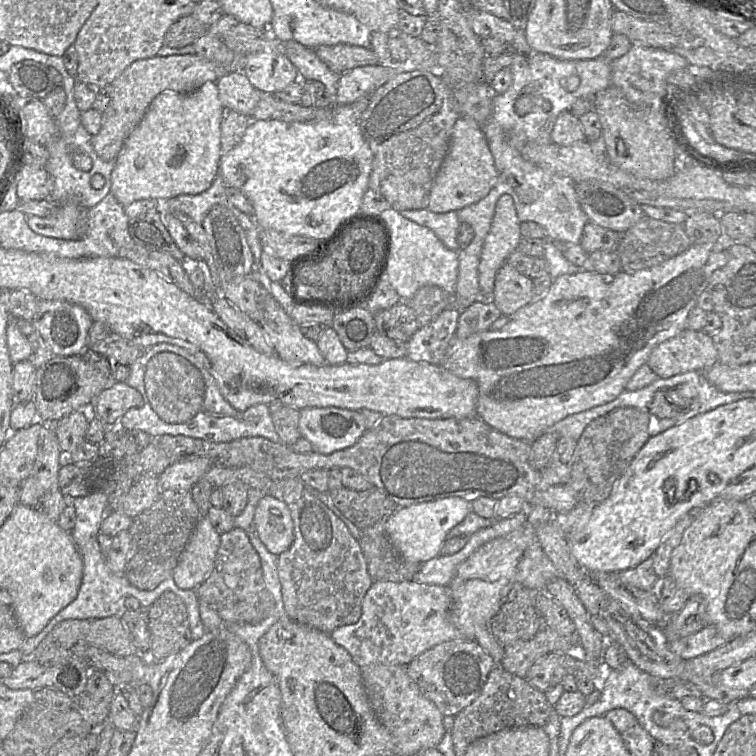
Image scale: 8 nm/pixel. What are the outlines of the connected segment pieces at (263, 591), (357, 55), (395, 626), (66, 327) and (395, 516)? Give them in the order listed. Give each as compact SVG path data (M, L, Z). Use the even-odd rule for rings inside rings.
M241 528L221 534L215 565L211 574L197 588L199 600L215 610L224 622L258 623L275 612L277 602L267 588L267 577L263 575L259 554L250 542L248 532Z
M339 43L321 45L314 50L319 59L337 74L344 74L358 66L381 65L378 56L370 48Z
M374 581L362 603L362 615L355 624L343 625L329 635L343 647L357 666L372 664L407 665L426 650L451 640L465 640L449 620L451 594L448 586L416 581Z
M40 300L40 316L33 325L54 356L70 357L79 356L87 347L88 331L92 323L88 312L79 305L63 300Z
M448 497L399 507L385 520L385 532L398 554L406 561L425 563L438 556L448 533L472 512L472 502Z

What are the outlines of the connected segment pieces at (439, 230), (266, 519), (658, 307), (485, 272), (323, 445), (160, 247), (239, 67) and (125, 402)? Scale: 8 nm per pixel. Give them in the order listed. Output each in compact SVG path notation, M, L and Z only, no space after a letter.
M427 208L403 210L401 215L419 225L431 229L439 240L450 250L459 251L458 228L460 220L456 211L434 213Z
M265 495L255 510L254 531L269 552L279 555L289 549L294 534L287 504L275 496Z
M724 238L722 241L717 241L714 243L692 244L684 252L664 261L663 263L661 263L657 266L642 269L642 270L637 270L634 272L625 272L625 271L621 270L619 273L617 273L615 275L603 275L603 274L599 274L599 273L595 273L595 272L590 272L587 270L582 270L582 271L580 271L578 273L574 273L574 274L561 275L553 280L548 292L546 294L544 294L540 299L523 306L518 311L516 311L514 314L512 314L511 316L508 316L509 321L502 328L500 328L498 330L494 330L494 331L485 330L485 331L477 332L477 333L471 334L465 338L458 338L455 336L454 339L451 341L440 365L458 377L472 379L472 380L476 381L476 383L478 385L478 391L479 391L477 405L476 405L476 415L477 415L476 417L483 420L485 423L487 423L492 428L502 432L510 437L532 443L537 438L539 438L541 435L543 435L545 432L547 432L548 428L553 426L555 423L561 421L561 419L564 419L571 414L575 414L575 413L578 413L578 412L581 412L581 411L584 411L584 410L590 409L592 407L595 407L595 406L598 406L601 404L605 404L607 402L614 400L621 392L624 391L627 382L631 379L631 377L635 374L635 372L642 365L647 363L651 352L657 345L659 345L660 343L662 343L666 340L669 340L669 339L675 337L681 331L683 331L685 328L687 328L687 318L688 318L689 312L693 307L696 306L697 300L698 300L700 294L707 288L707 285L708 285L708 282L709 282L709 279L710 279L712 273L715 270L717 270L718 268L724 266L726 264L726 262L728 261L728 244L729 244L729 242L733 242L733 241L728 241Z
M502 195L496 204L490 230L484 240L478 266L479 296L493 294L495 276L522 239L513 198Z
M307 407L300 410L299 431L301 437L306 438L313 447L313 450L321 454L331 454L353 446L358 439L366 432L364 416L360 411L343 409L338 407Z
M146 213L129 218L128 231L136 245L168 253L179 262L186 259L164 226L160 213Z
M236 52L230 67L224 68L197 54L154 56L140 59L128 66L112 83L112 99L102 114L100 131L92 136L91 144L97 155L104 161L114 162L122 150L125 140L143 119L154 98L164 91L189 93L206 82L216 82L220 77L236 71L243 71L246 54Z
M115 381L103 389L92 401L95 416L106 425L118 425L120 418L130 409L143 404L141 394L125 382Z

